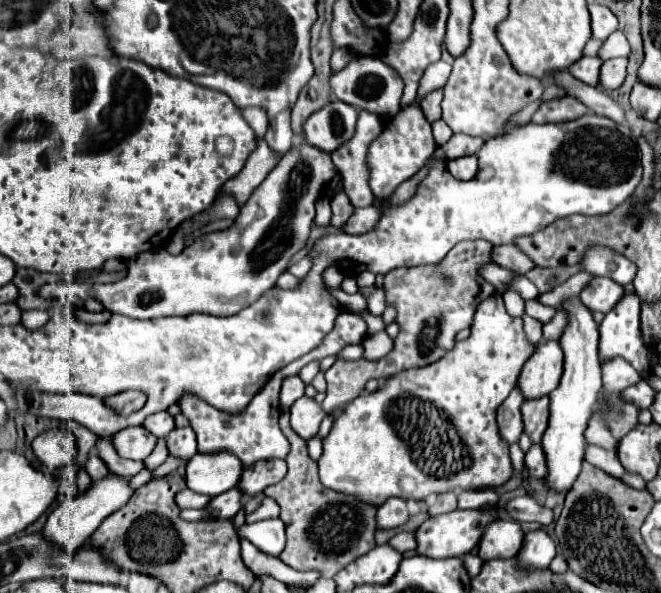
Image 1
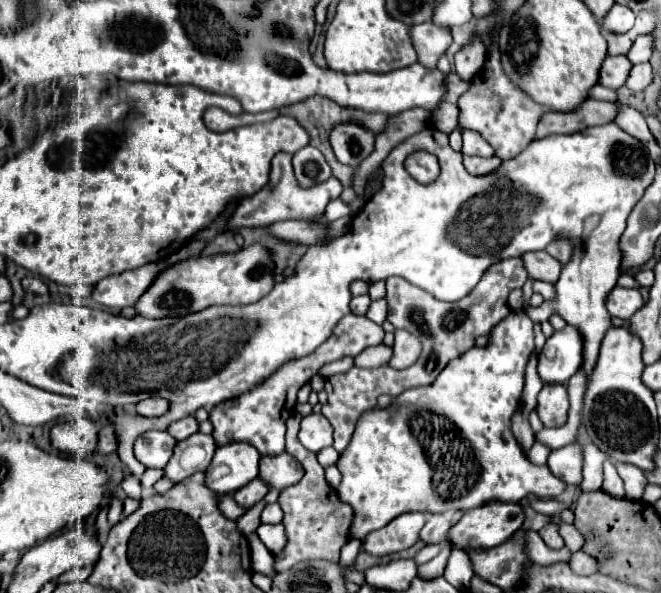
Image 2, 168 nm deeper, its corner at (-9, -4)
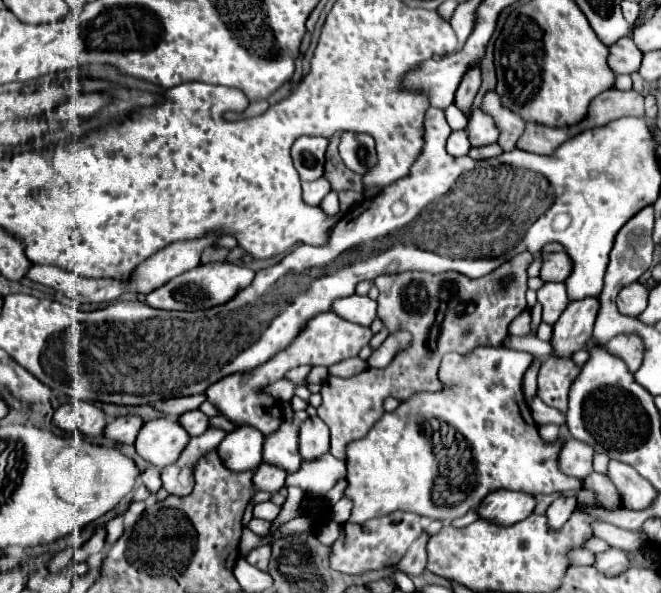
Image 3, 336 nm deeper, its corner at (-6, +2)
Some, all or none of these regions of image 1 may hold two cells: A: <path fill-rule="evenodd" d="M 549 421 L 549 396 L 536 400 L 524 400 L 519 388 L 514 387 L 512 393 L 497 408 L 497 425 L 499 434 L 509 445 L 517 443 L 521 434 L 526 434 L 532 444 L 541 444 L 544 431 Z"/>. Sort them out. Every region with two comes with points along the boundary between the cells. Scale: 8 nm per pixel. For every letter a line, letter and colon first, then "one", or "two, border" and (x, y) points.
A: two, border (525, 400), (520, 405), (523, 432)

